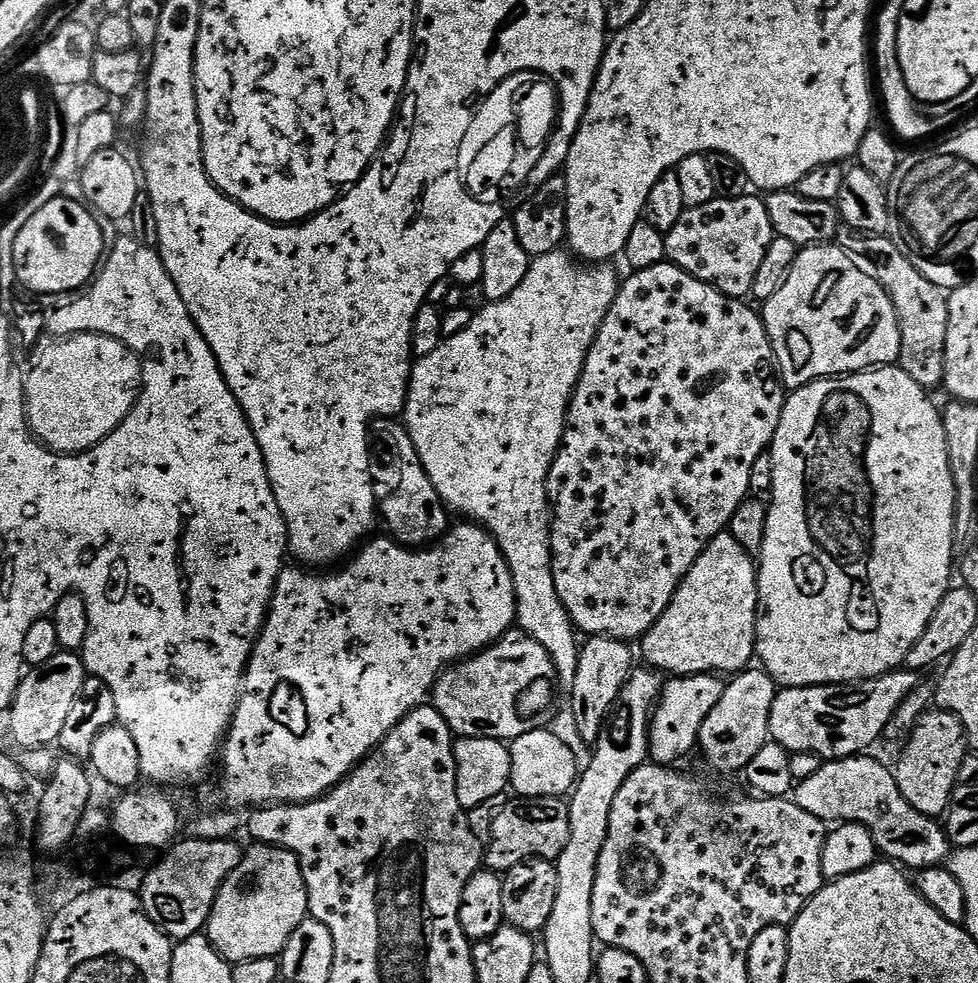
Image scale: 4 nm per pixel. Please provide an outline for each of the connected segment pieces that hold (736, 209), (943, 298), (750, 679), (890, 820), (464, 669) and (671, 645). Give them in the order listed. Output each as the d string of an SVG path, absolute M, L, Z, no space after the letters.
M749 194L742 198L717 198L706 202L706 206L685 208L664 241L668 260L683 272L714 286L722 294L744 298L752 291L754 274L758 274L766 250L770 250L773 235L764 200Z
M872 238L867 241L868 243L868 252L872 255L872 260L876 263L875 271L879 273L879 282L882 287L886 290L890 299L894 302L894 310L898 314L898 318L900 319L900 333L902 334L902 346L900 347L900 367L902 370L906 370L906 373L910 374L910 378L914 378L914 382L918 382L918 386L922 386L926 390L933 390L932 388L939 389L941 385L944 383L944 367L946 366L946 326L950 322L950 310L948 309L948 292L945 289L940 288L934 282L930 282L930 278L926 278L919 272L918 269L915 268L908 261L907 256L904 255L901 245L899 243L893 242L891 244L888 241L888 238Z
M755 667L741 676L734 677L732 681L727 681L718 706L714 706L706 722L702 722L699 751L704 751L709 766L720 772L743 773L750 758L754 758L754 754L758 754L758 750L762 750L762 746L769 743L770 712L774 706L778 685L763 667Z
M861 754L821 763L818 774L810 774L810 778L795 785L796 804L802 806L806 814L814 814L814 818L825 822L866 826L872 831L877 849L883 855L885 852L889 861L905 869L919 870L943 865L949 859L950 845L941 821L914 810L898 786L895 771L870 757Z
M513 630L490 648L449 667L436 682L434 707L457 737L485 736L511 742L522 734L548 728L557 711L556 667L544 647Z
M731 531L718 533L684 576L662 618L642 637L643 663L661 674L669 672L667 675L672 678L742 671L756 656L756 618L760 607L757 571L753 553L745 550Z

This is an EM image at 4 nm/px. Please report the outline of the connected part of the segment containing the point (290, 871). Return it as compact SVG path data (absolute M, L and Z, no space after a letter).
M257 843L252 847L256 848L249 852L247 849L241 855L238 866L234 866L232 873L222 882L206 929L208 941L233 965L254 958L279 957L286 942L290 942L290 934L294 934L294 930L298 930L300 923L309 915L308 891L304 888L296 855L284 848L273 848L270 844Z

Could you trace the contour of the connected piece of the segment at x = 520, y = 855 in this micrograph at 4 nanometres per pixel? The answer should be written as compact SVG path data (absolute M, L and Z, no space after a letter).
M520 798L509 802L494 818L492 837L486 842L486 864L491 871L503 874L524 860L555 861L562 854L562 850L566 850L569 839L570 814L563 799Z

